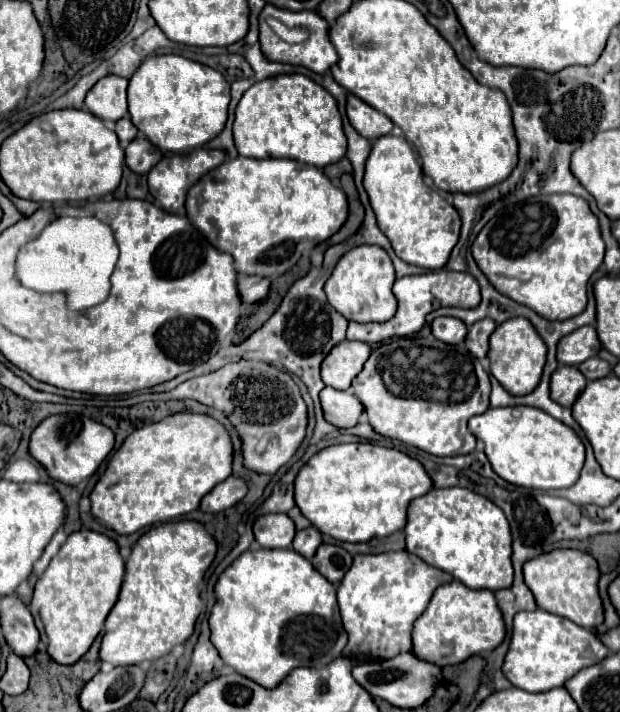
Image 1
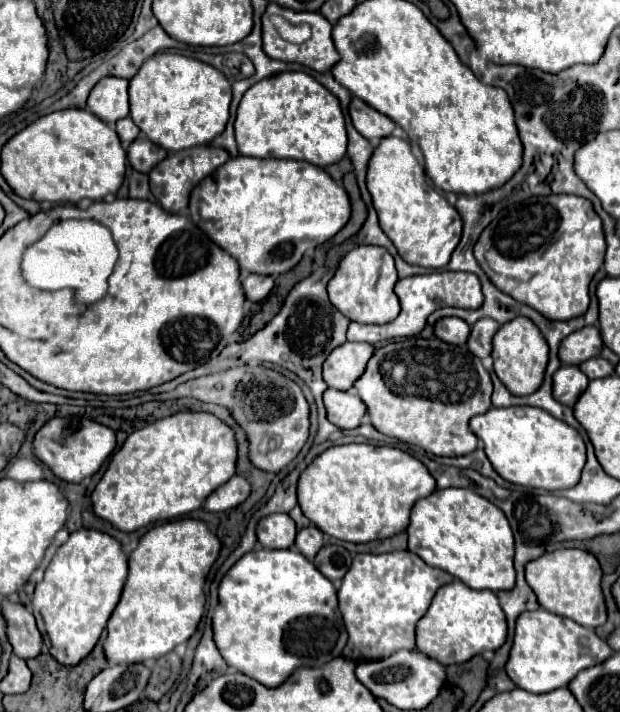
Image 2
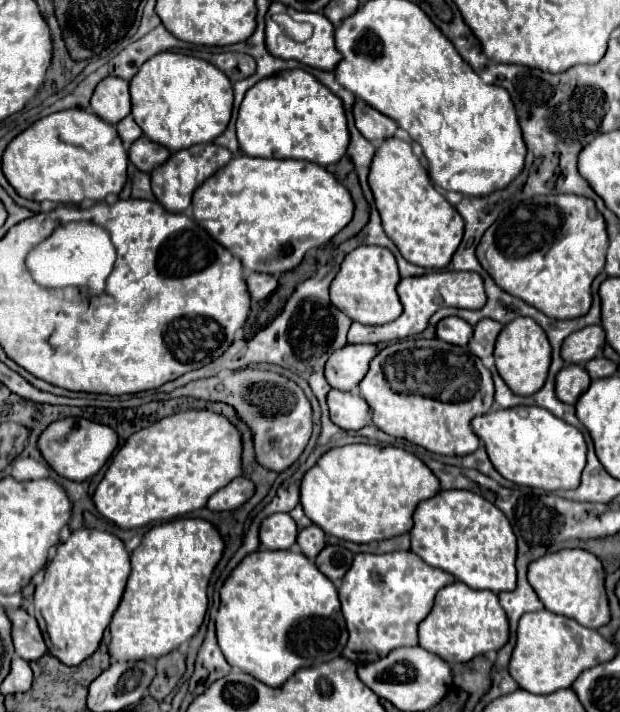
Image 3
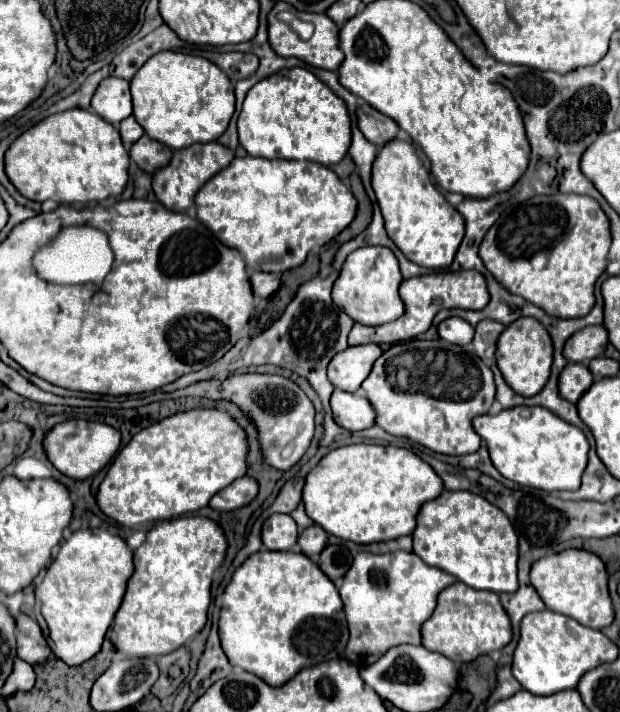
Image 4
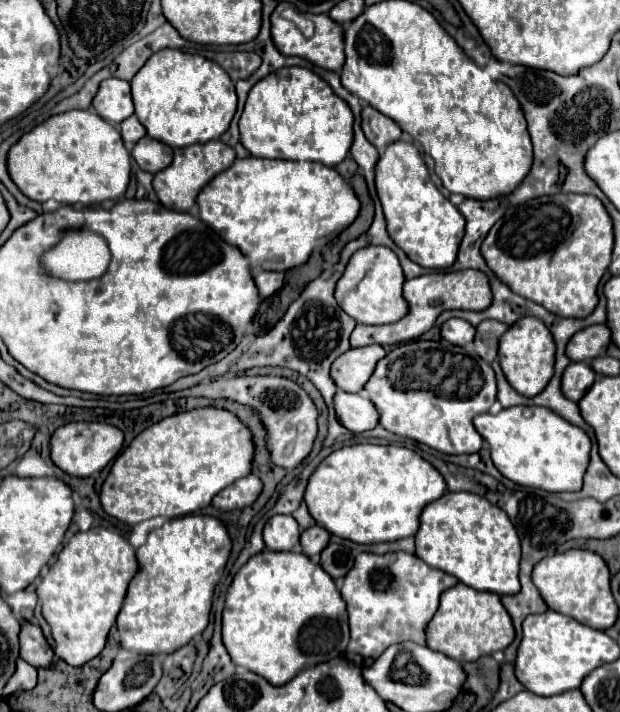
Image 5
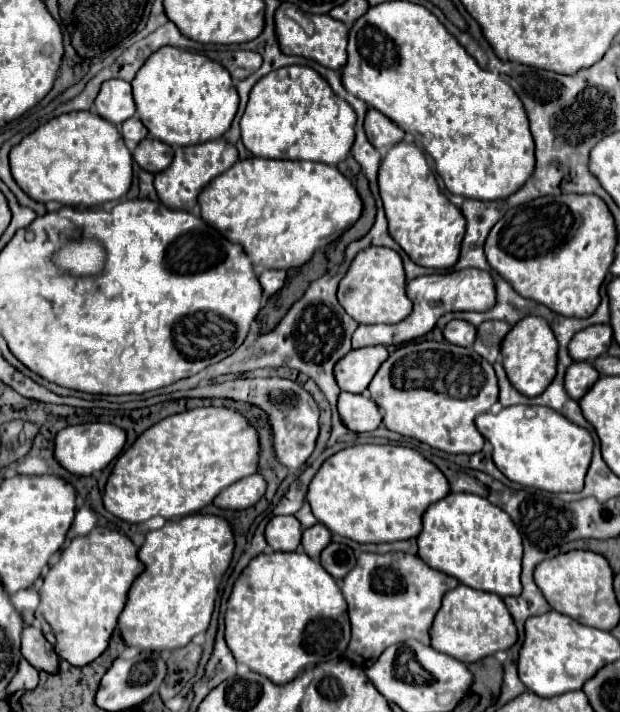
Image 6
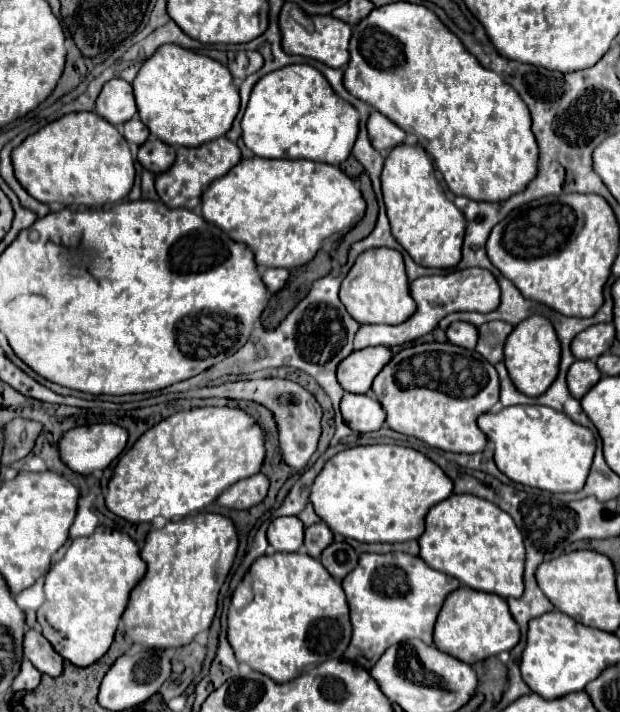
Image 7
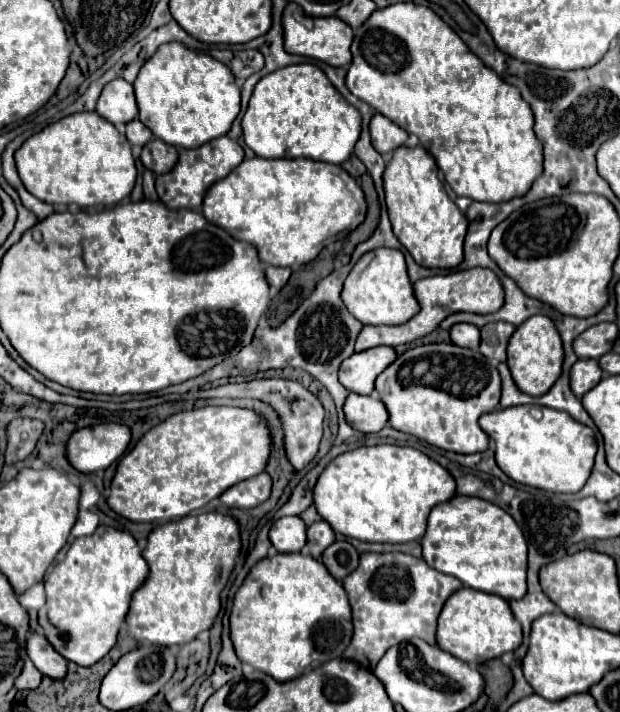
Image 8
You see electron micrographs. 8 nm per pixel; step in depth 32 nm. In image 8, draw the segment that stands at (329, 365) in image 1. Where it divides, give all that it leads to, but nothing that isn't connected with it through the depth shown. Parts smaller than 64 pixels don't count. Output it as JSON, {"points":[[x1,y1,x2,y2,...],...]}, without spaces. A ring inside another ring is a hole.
{"points":[[380,346,380,348,368,348,364,352,354,352,352,358,344,360,340,366,340,384,356,394,370,394,374,390,376,376,392,364,396,358,394,348]]}

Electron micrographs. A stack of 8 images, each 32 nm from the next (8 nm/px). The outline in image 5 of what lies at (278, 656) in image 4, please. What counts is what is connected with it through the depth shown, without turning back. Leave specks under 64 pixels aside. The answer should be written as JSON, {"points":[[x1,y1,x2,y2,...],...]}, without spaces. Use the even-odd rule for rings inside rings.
{"points":[[262,550,258,554,254,554,234,576,228,592,226,592,226,600,224,600,224,610,222,610,222,642,232,658,232,662,236,666,244,666,248,668,250,672,266,678,272,686,282,686,286,684,288,680,292,680,300,670,304,668,310,668,310,666,316,666,320,662,328,662,332,658,338,658,344,654,346,646,348,646,348,640,350,640,350,632,348,632,348,616,346,616,346,604,334,584,334,580,320,568,320,564,314,564,306,554,302,552,270,552,270,550]]}

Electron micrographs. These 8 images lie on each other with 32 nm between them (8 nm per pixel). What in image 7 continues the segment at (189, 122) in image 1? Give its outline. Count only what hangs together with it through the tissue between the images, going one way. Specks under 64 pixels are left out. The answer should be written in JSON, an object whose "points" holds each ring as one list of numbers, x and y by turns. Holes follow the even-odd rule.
{"points":[[176,44,160,46,154,56,142,64,132,86,142,124,154,138,170,146,200,146,224,136,240,108,238,88,228,68]]}

